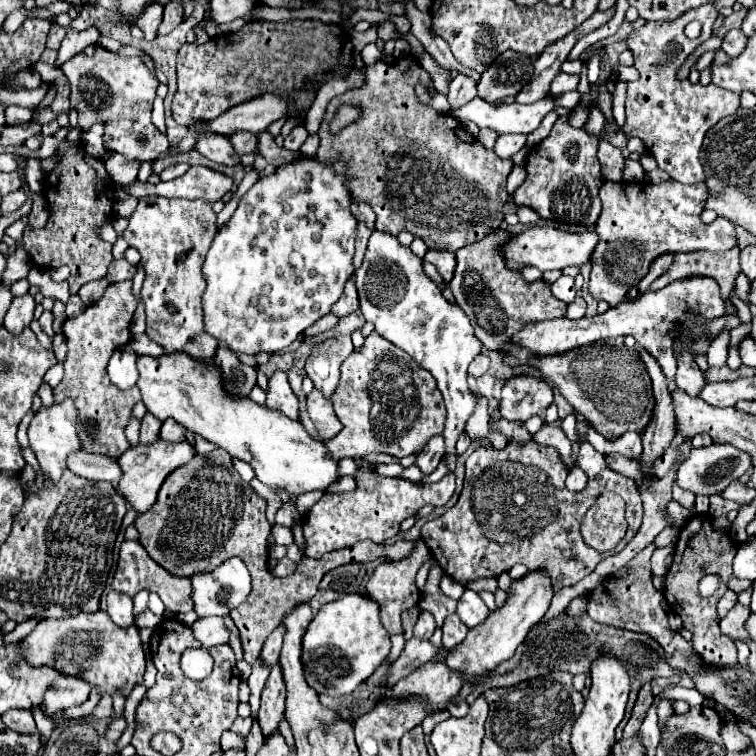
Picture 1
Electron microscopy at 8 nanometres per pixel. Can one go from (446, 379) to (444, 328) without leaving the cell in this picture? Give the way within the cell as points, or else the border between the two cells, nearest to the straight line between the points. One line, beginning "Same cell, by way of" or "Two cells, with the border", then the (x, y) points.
Same cell, by way of (442, 376)

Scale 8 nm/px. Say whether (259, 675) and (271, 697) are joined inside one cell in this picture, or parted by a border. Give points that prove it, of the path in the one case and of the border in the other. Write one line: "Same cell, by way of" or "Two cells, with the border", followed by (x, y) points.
Two cells, with the border (258, 718), (258, 711), (260, 708), (260, 697), (262, 691), (264, 690), (265, 684), (267, 683), (268, 677), (270, 676), (270, 669)

